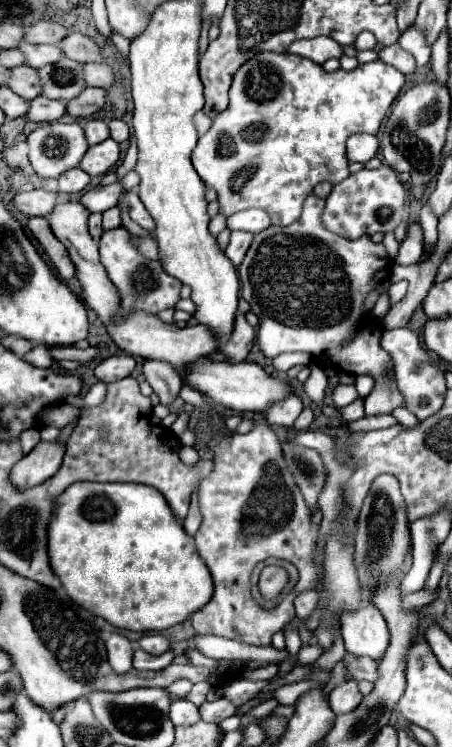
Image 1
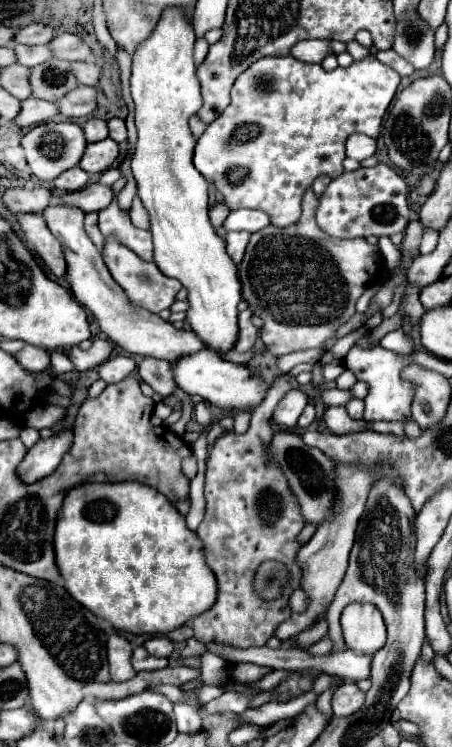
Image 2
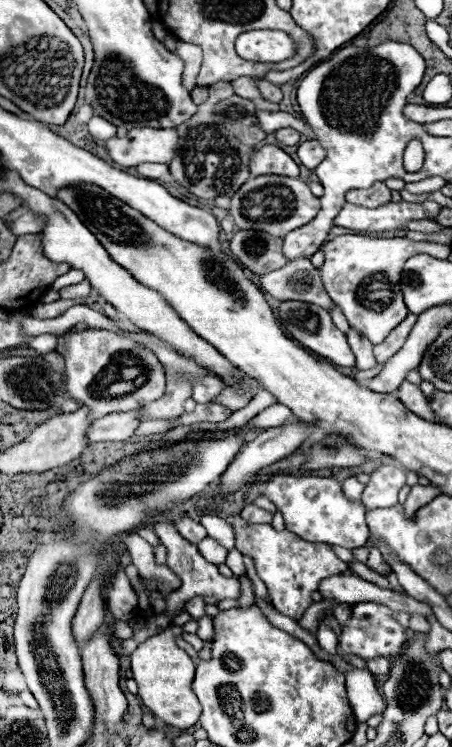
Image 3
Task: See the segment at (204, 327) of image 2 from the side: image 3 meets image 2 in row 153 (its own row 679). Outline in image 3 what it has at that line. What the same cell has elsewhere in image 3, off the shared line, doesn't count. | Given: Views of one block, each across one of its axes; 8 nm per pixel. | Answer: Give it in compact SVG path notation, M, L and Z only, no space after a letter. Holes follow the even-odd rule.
M174 626L142 642L132 652L132 672L138 684L138 696L142 698L144 706L152 710L156 718L176 728L190 728L198 722L202 708L198 704L196 694L192 692L196 666L194 666L194 660L182 648L176 646L178 634L182 634L182 628Z

